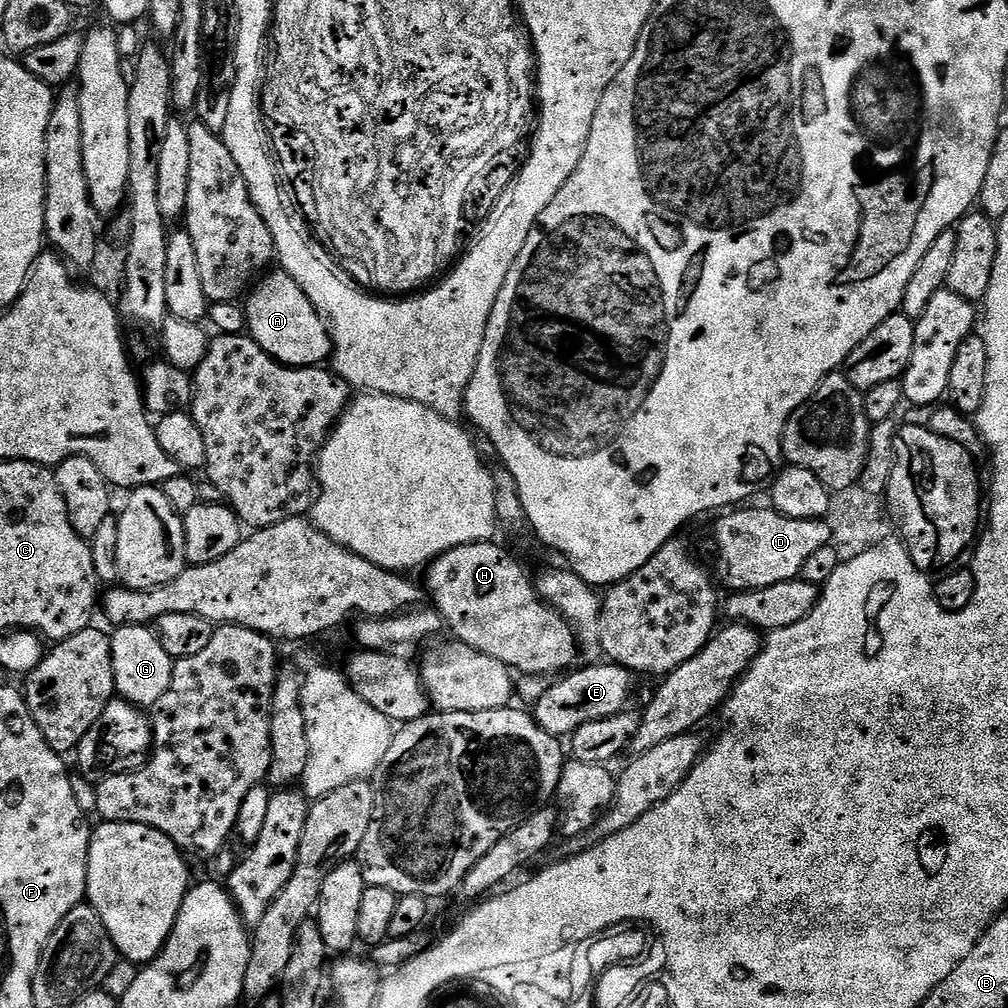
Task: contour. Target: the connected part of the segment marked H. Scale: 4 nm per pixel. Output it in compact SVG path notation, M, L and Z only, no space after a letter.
M481 542L452 548L427 565L427 572L426 592L430 597L431 607L439 612L447 631L449 633L452 631L456 635L453 637L459 643L478 650L478 654L486 654L486 658L502 662L510 670L517 673L520 671L524 676L548 678L551 672L567 673L577 663L576 629L544 601L536 591L533 577L531 575L528 577L527 570L506 549L499 548L496 542Z

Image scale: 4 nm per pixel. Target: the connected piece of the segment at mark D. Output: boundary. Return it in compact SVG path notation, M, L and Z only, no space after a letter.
M752 506L721 515L724 517L712 532L712 544L716 547L715 571L719 583L723 587L725 584L732 592L753 592L766 586L778 586L778 582L795 580L802 565L816 551L822 550L822 546L832 543L831 526L827 519L790 518L768 506L748 507Z

